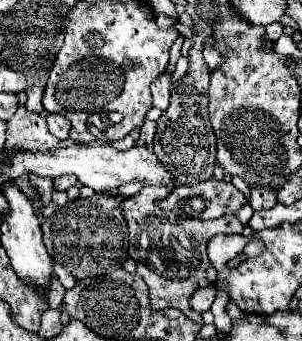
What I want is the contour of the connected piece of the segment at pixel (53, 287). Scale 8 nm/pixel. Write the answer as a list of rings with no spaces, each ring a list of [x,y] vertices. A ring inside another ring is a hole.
[[[53,277],[51,285],[49,285],[49,307],[51,309],[61,309],[63,307],[63,295],[65,295],[63,285],[59,283],[57,277]]]

